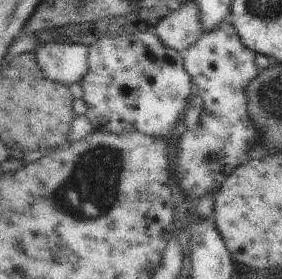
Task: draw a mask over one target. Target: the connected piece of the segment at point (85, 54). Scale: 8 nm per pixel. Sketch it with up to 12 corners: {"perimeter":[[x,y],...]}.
{"perimeter":[[48,43],[40,65],[57,82],[81,84],[90,46]]}

